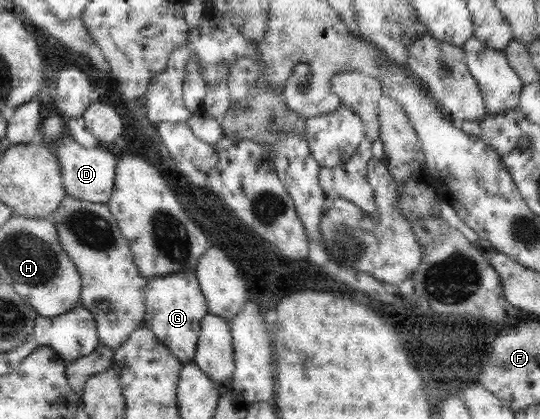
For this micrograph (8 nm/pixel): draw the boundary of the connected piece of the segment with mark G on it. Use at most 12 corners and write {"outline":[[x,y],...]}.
{"outline":[[194,271],[147,279],[144,323],[193,361],[208,314]]}

